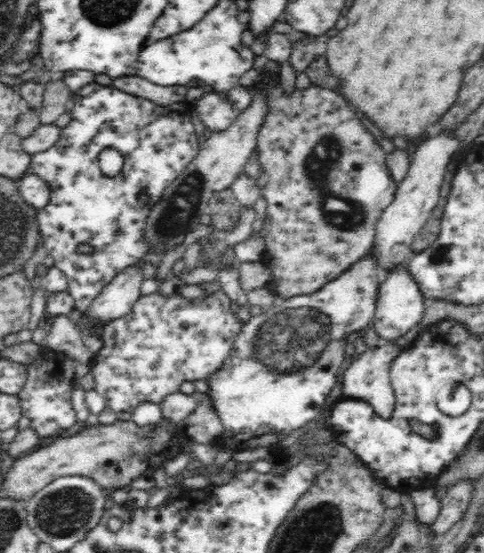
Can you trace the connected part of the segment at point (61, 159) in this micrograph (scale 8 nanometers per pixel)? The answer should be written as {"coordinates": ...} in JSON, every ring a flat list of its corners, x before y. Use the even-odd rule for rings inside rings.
{"coordinates":[[93,81,84,87,81,87,76,93,75,107,73,107,73,113,70,115,71,121,65,129,61,129,59,140,53,145,53,148,47,149,31,156,29,161,29,169,31,172,37,174,39,177,44,178,45,182,51,190,51,196,49,197,48,205,43,208,37,209,37,221,41,235,44,239,44,246,47,249,47,253,53,258,54,266,60,269,68,278,67,294,70,299,74,301,74,307,85,314,90,308,90,303,103,291,104,285,107,285,119,272,128,268,129,265,136,265,141,257,146,255,146,240,142,239,142,235,145,233,145,222,150,215,150,211,153,210,155,205,158,205,165,195,164,191,180,176,180,173,184,172,184,169,193,161,193,158,199,153,201,148,201,139,194,133,194,127,190,122,190,116,193,111,192,104,184,102,173,103,170,105,158,105,154,102,142,99,141,97,135,97,132,94,124,93,123,90,115,89,111,86,103,87],[105,148,117,149,123,153,125,157,125,165,123,165,123,171,118,176,107,177,97,164,97,155,99,151,103,151],[148,191,151,196,151,201,148,205,141,205,138,201,138,195],[81,244,89,244,94,249,94,252,89,254,81,254,79,246]]}

